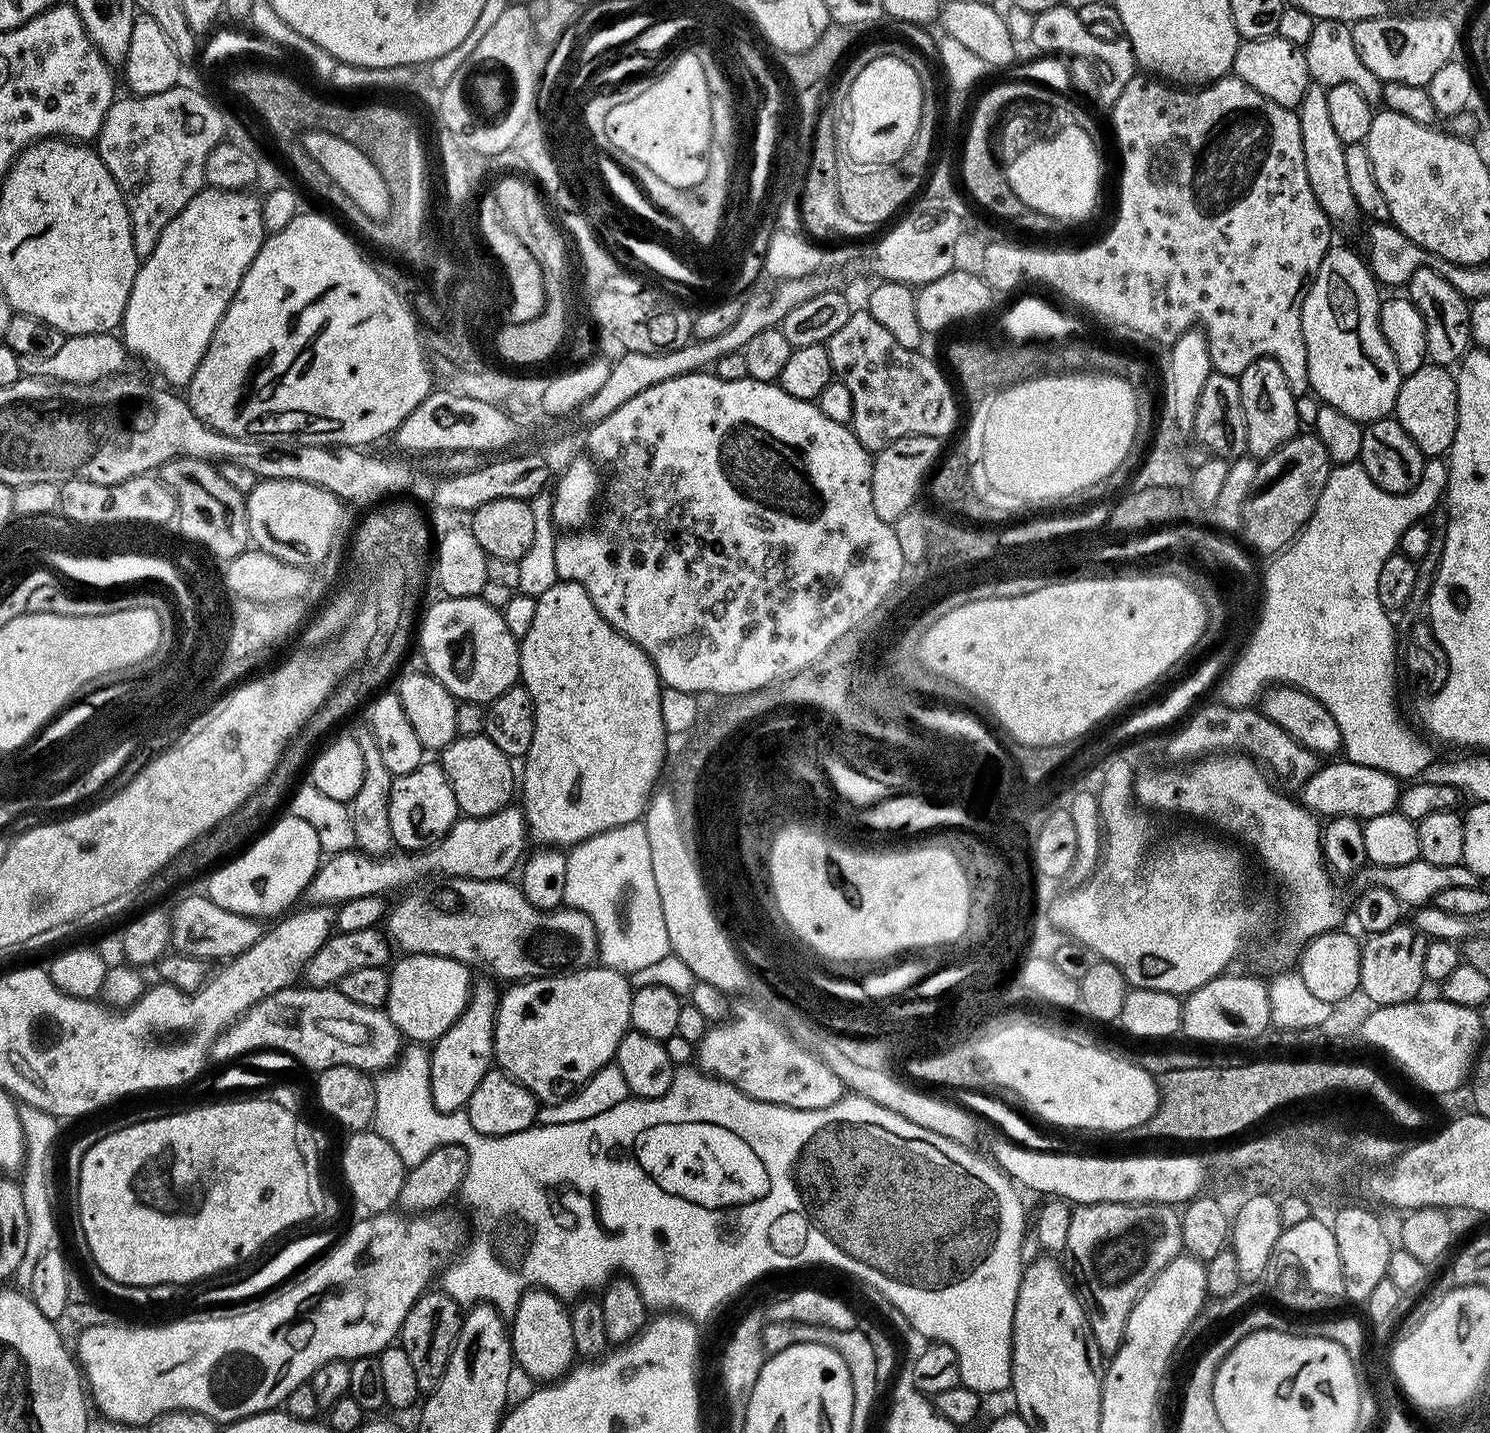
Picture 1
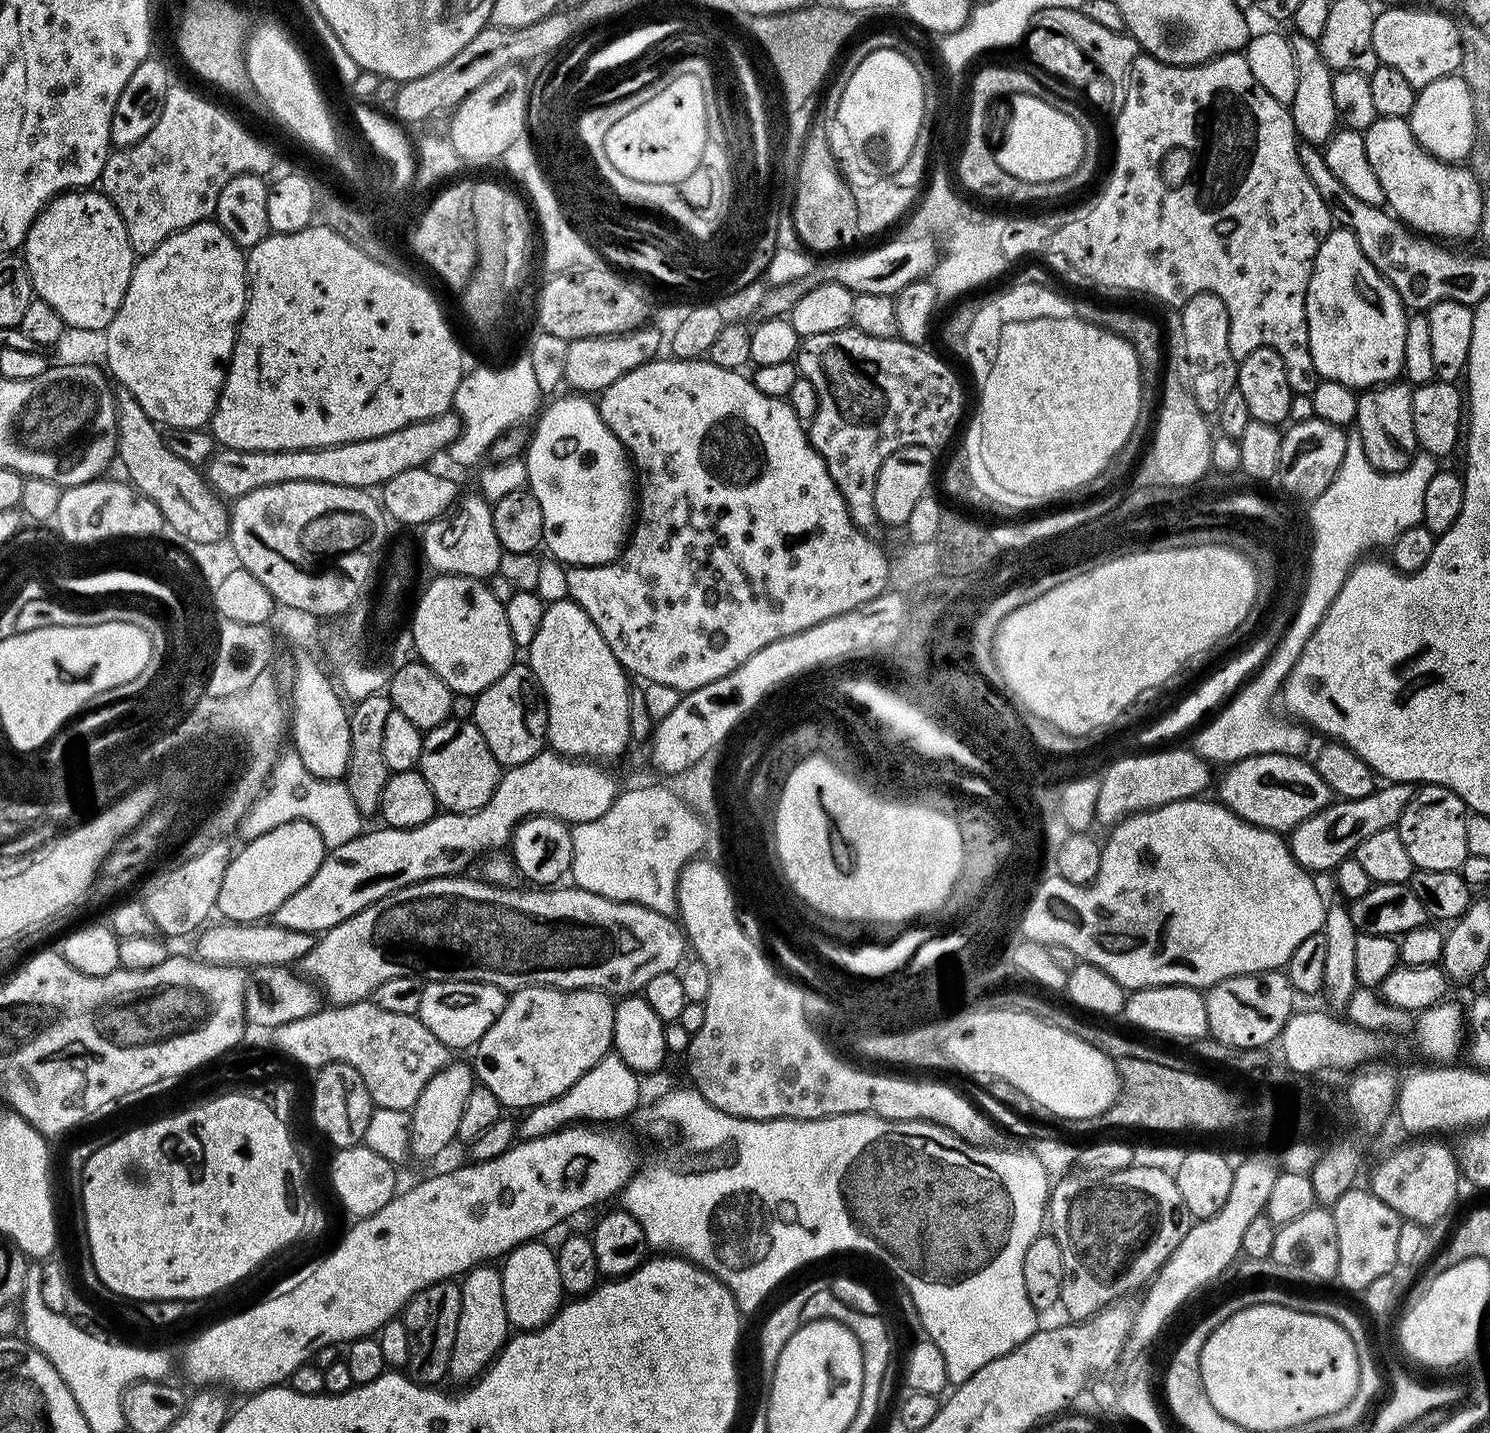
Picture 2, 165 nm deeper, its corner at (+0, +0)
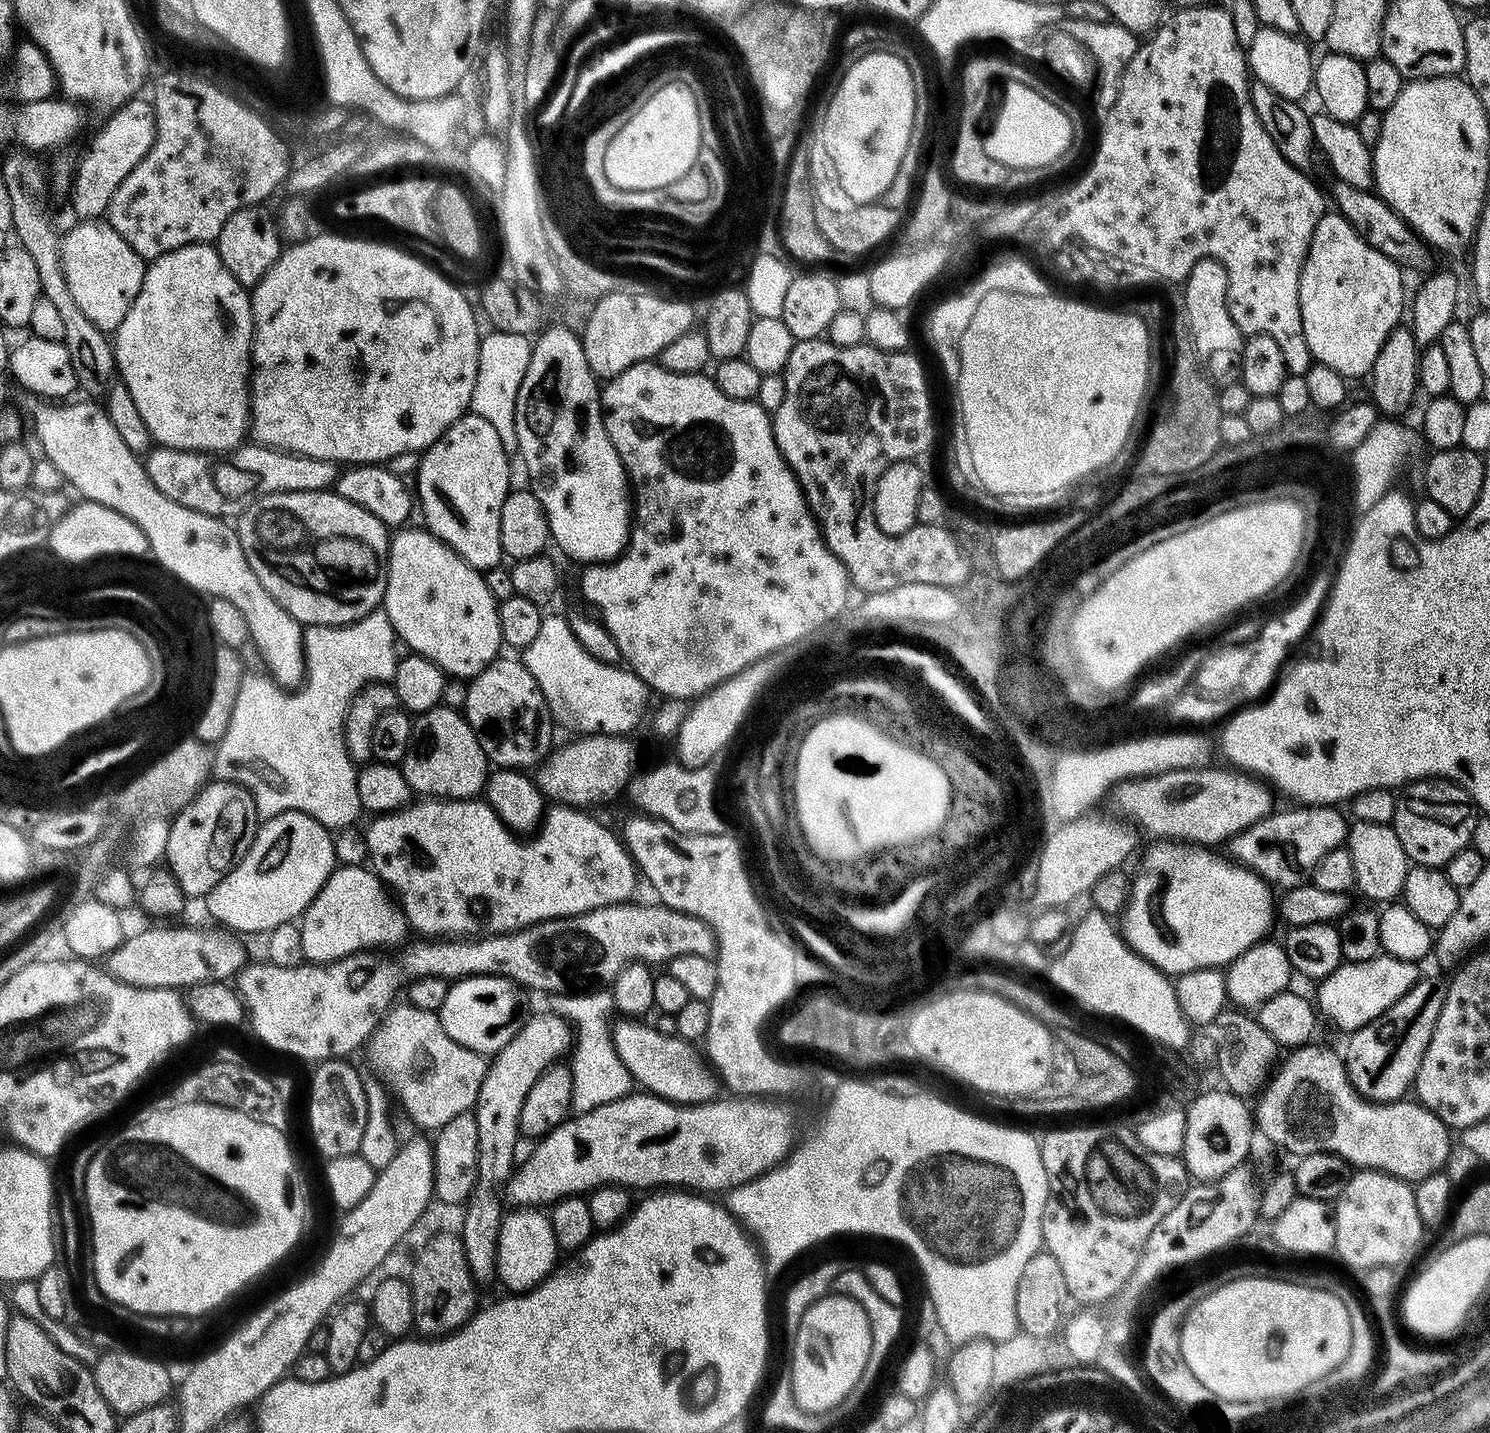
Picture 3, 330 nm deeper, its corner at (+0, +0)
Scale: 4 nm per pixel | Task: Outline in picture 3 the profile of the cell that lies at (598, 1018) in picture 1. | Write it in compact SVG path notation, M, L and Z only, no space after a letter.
M545 1010L541 1016L529 1015L518 1034L500 1052L491 1057L474 1109L474 1115L478 1122L478 1150L480 1151L478 1170L476 1171L476 1188L468 1197L466 1207L463 1209L463 1211L465 1210L464 1225L458 1228L458 1235L466 1254L466 1262L470 1266L470 1274L477 1285L484 1286L484 1284L492 1283L495 1285L498 1280L496 1275L498 1234L500 1233L500 1222L506 1215L506 1208L500 1205L500 1196L502 1200L502 1189L507 1185L514 1171L512 1155L516 1152L516 1140L521 1139L520 1111L522 1110L522 1102L526 1102L526 1094L530 1094L534 1082L538 1082L538 1078L546 1069L553 1067L557 1062L563 1061L560 1059L567 1054L568 1047L570 1047L570 1052L573 1044L574 1032L568 1021L551 1010Z

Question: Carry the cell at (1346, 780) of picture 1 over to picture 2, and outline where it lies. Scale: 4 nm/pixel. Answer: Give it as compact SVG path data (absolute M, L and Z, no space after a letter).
M1262 754L1261 756L1248 756L1244 760L1231 765L1228 772L1220 780L1219 803L1225 804L1234 814L1238 814L1246 822L1250 822L1259 828L1269 828L1272 832L1281 834L1291 833L1303 820L1310 818L1318 810L1322 810L1327 804L1333 803L1334 794L1322 782L1315 767L1307 764L1307 759L1299 756L1283 756L1282 754Z

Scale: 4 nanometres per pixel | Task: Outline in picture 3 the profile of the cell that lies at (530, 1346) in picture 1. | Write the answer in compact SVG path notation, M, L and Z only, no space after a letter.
M524 1206L519 1210L512 1210L500 1222L498 1234L498 1254L496 1255L496 1275L499 1283L508 1287L512 1294L528 1292L538 1287L542 1281L548 1279L557 1267L558 1249L556 1235L552 1229L552 1221L543 1211L532 1206Z

